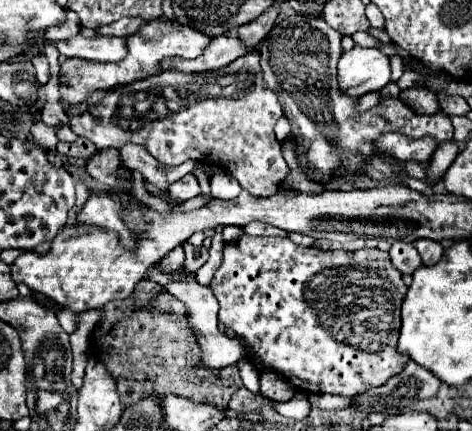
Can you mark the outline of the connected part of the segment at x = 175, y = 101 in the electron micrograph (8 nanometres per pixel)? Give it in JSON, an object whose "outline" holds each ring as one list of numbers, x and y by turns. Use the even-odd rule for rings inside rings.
{"outline":[[251,51,249,55,233,61,231,65,219,71,207,73,179,73,167,71,157,77,149,77,145,81,135,81,123,85,105,99,91,103,83,115,69,117,69,127,85,139,91,139,97,149,119,149,123,143,143,145,159,163,179,165,187,159,193,159,203,165,223,167,227,169,239,185,249,191,253,197,271,197,277,193,279,181,287,177,287,163,281,155,281,145,273,135,273,127,283,115,281,103,277,95,265,87,263,71,259,65,259,51]]}

